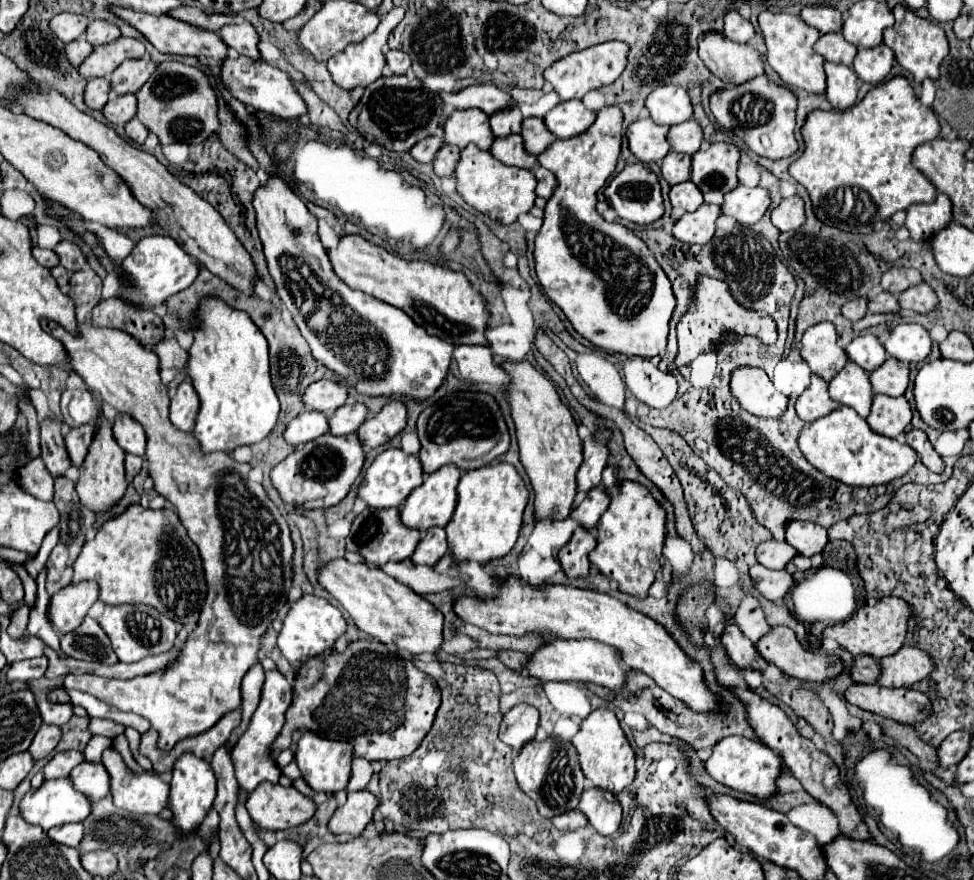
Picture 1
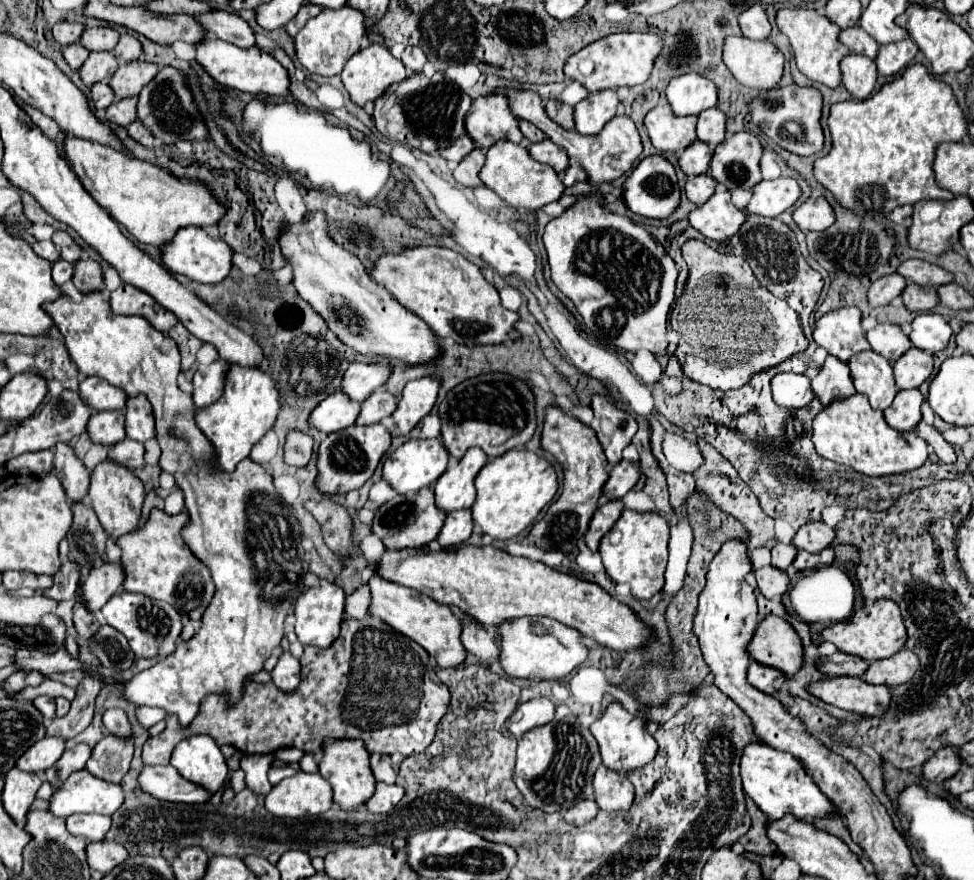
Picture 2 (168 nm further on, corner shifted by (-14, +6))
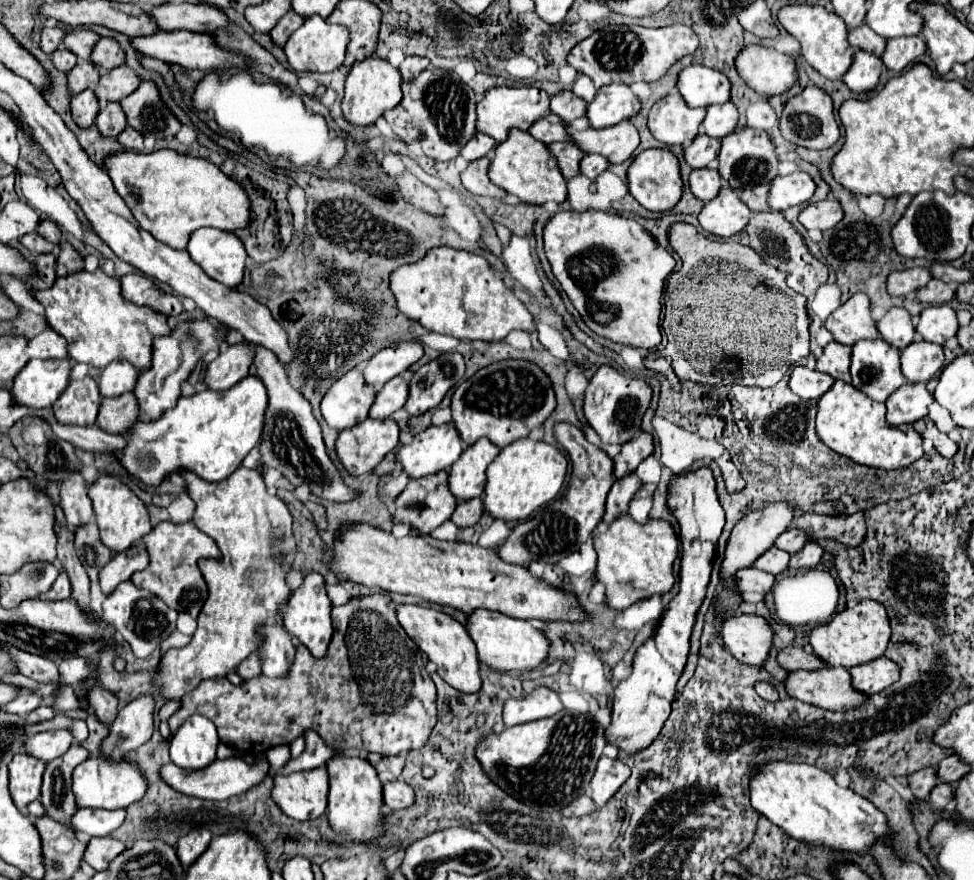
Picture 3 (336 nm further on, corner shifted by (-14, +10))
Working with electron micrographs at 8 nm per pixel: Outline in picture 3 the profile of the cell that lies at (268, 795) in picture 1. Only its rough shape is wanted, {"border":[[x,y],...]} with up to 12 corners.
{"border":[[326,768],[274,776],[274,802],[294,820],[326,812]]}

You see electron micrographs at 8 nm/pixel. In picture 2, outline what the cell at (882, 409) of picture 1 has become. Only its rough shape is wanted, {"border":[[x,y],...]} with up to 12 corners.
{"border":[[900,390],[884,410],[886,422],[908,432],[920,420],[920,390]]}

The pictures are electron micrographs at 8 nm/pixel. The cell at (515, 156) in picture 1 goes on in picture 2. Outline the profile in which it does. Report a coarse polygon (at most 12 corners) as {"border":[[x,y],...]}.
{"border":[[550,138],[534,142],[528,152],[534,160],[552,166],[558,174],[566,170],[566,150]]}

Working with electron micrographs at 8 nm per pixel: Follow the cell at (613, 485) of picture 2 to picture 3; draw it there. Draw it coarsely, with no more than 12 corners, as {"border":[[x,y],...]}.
{"border":[[640,432],[622,444],[614,474],[622,478],[654,452],[654,438]]}

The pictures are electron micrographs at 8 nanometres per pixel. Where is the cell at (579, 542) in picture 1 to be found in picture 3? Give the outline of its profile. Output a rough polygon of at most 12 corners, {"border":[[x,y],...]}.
{"border":[[636,472],[618,478],[608,492],[604,522],[624,516],[640,490]]}

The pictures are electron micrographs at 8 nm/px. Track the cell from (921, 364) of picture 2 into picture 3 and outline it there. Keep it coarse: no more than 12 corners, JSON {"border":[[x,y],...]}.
{"border":[[914,340],[902,350],[908,382],[928,382],[944,366],[940,344]]}

